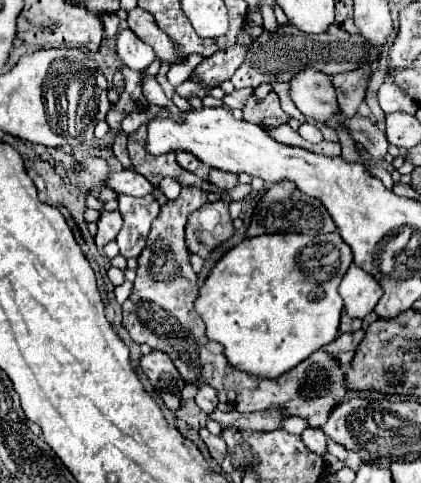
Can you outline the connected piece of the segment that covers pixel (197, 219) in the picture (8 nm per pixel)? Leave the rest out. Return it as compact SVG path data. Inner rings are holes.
M219 199L191 213L187 221L187 229L185 229L187 249L189 253L195 253L201 259L207 259L211 251L217 249L227 239L231 239L233 233L235 229L229 217L229 201ZM213 213L219 213L219 223L209 223L213 221Z

